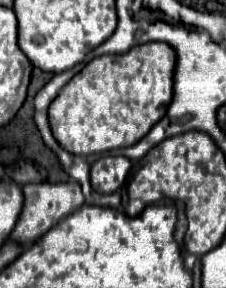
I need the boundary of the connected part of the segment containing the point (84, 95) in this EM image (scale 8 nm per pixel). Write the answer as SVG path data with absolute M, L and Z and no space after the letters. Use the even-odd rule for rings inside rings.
M150 41L122 55L92 59L58 93L48 109L56 141L74 155L104 153L138 143L164 117L174 97L176 51L168 43Z

